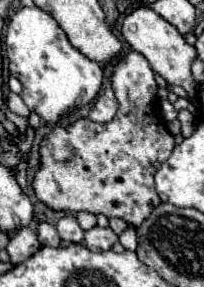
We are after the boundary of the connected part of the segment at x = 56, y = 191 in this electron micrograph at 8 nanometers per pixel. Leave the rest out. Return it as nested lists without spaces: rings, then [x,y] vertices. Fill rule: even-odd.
[[[136,51],[124,55],[112,75],[112,87],[116,99],[120,101],[118,115],[110,123],[92,123],[90,119],[78,119],[70,127],[56,127],[40,145],[42,167],[34,177],[34,191],[36,197],[46,203],[54,211],[88,211],[88,213],[102,213],[108,219],[120,217],[134,227],[142,225],[142,221],[152,213],[154,207],[160,205],[158,195],[154,193],[154,173],[158,167],[170,157],[174,149],[174,137],[170,135],[166,123],[158,115],[158,97],[156,97],[156,81],[154,71],[150,69],[146,57]]]

